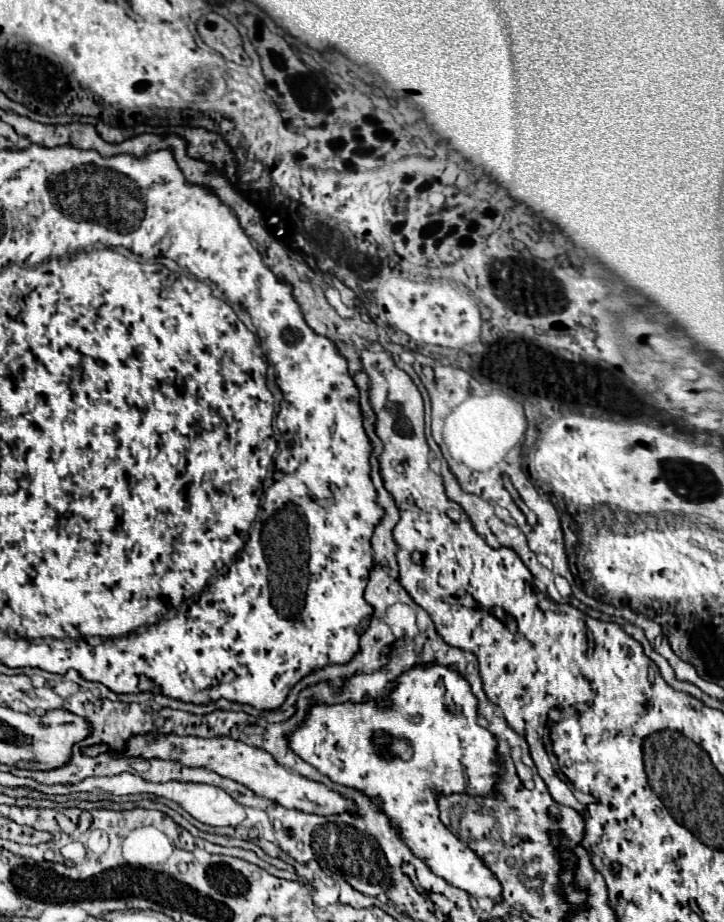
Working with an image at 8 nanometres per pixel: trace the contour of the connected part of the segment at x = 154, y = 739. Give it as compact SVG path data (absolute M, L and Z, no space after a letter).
M147 735L147 737L133 737L129 741L129 749L125 753L127 757L157 757L157 759L173 759L181 761L189 767L207 767L223 777L229 777L257 795L263 795L287 809L299 809L305 813L315 815L335 815L335 813L357 813L357 805L343 797L341 793L327 789L323 783L311 781L301 777L299 773L293 773L285 767L281 767L267 751L245 745L241 741L229 739L229 737L213 737L213 739L201 739L201 737L177 737L177 735Z

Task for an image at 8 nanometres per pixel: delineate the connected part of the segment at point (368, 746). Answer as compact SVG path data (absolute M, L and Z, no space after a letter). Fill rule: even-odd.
M439 663L413 665L411 669L403 671L397 677L395 687L389 689L385 701L387 701L385 707L381 707L371 697L365 697L361 703L337 703L337 705L315 703L311 705L311 711L305 717L305 721L299 727L295 727L291 733L287 733L287 743L291 745L291 751L295 755L311 763L331 781L341 783L345 787L359 789L365 795L369 795L373 801L381 803L387 817L401 829L401 839L409 845L409 849L415 855L427 859L435 875L467 891L475 899L489 897L493 903L501 903L503 887L499 885L499 881L495 881L495 875L491 873L491 869L483 865L483 859L475 851L471 851L465 843L459 843L459 839L447 827L443 827L443 823L439 821L439 809L437 809L437 799L441 795L467 793L467 795L495 797L495 785L499 783L501 763L497 753L497 737L489 729L477 723L479 701L471 693L469 683L465 681L465 677L459 675L459 671ZM413 717L419 717L419 723L413 723ZM377 731L385 731L389 737L409 739L413 747L413 757L391 759L387 757L387 753L381 753L371 739Z

